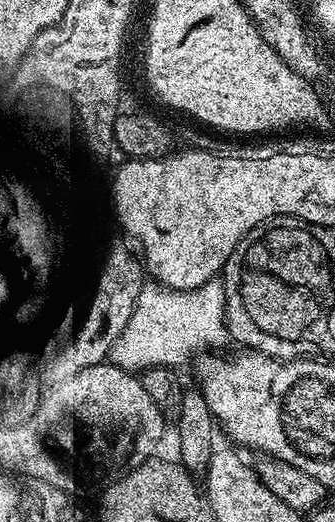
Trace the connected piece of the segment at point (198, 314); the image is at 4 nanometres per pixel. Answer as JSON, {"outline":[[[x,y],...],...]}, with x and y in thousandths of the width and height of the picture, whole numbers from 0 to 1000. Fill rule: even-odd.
{"outline":[[[657,534],[621,536],[606,548],[555,559],[445,540],[424,550],[397,605],[331,682],[349,703],[418,716],[448,705],[516,705],[552,697],[576,680],[660,670],[687,651],[672,613],[672,548]]]}

